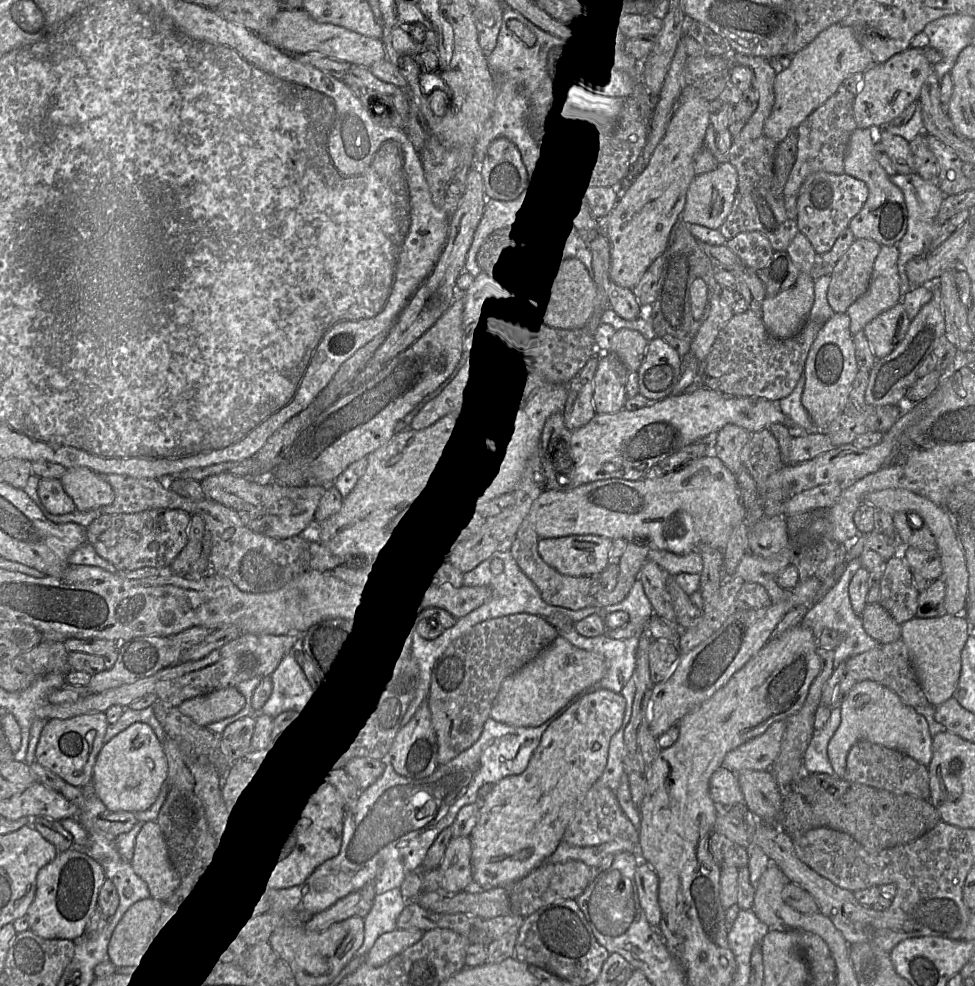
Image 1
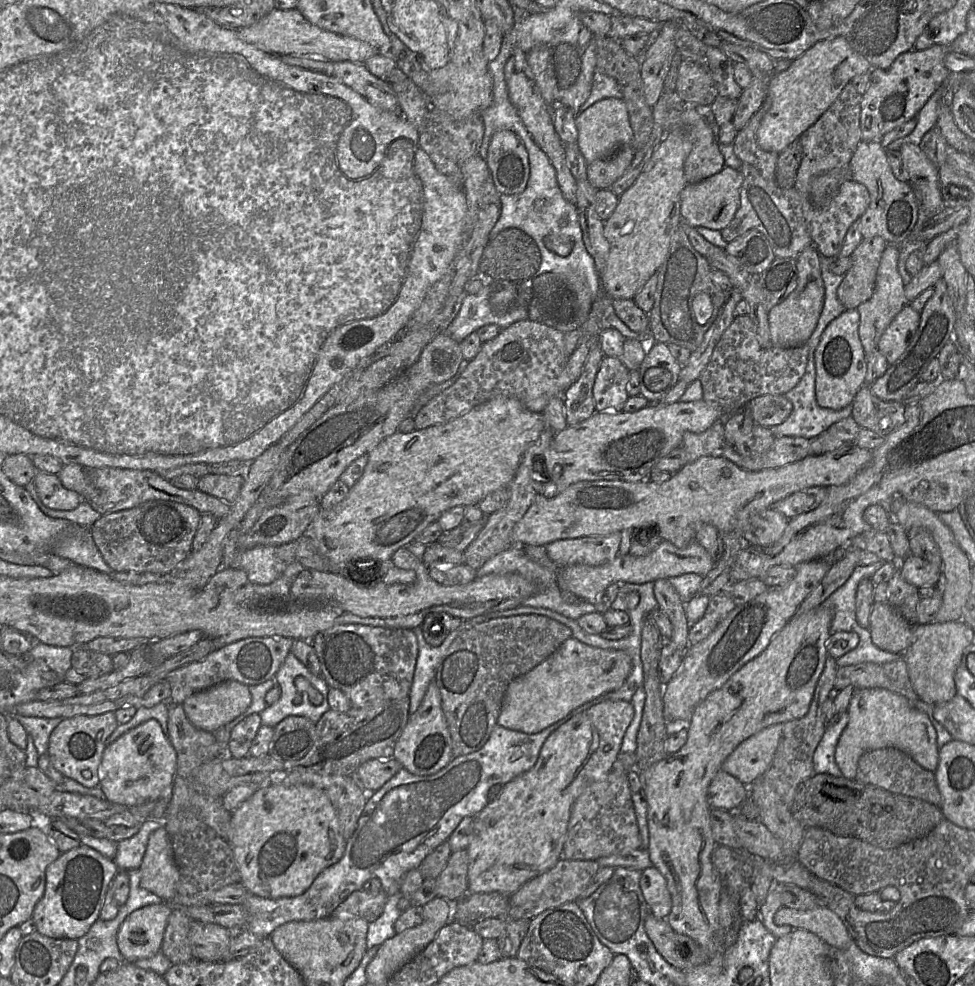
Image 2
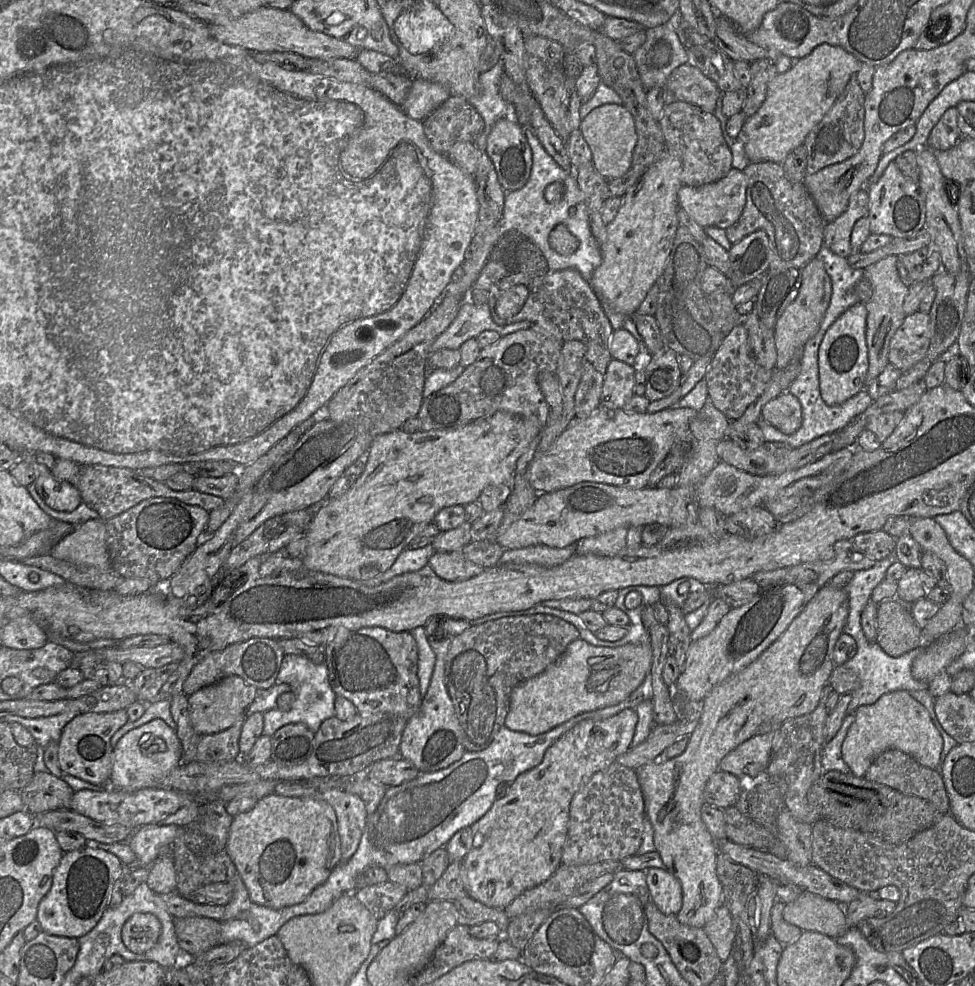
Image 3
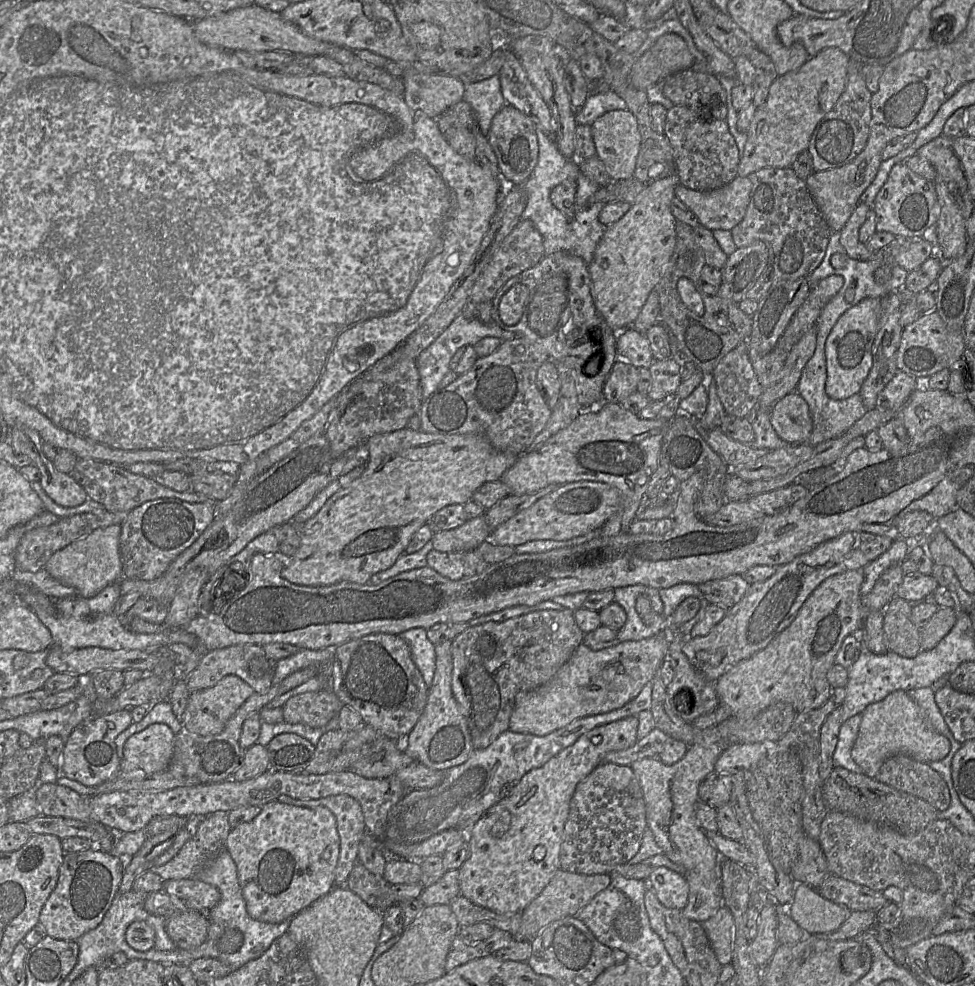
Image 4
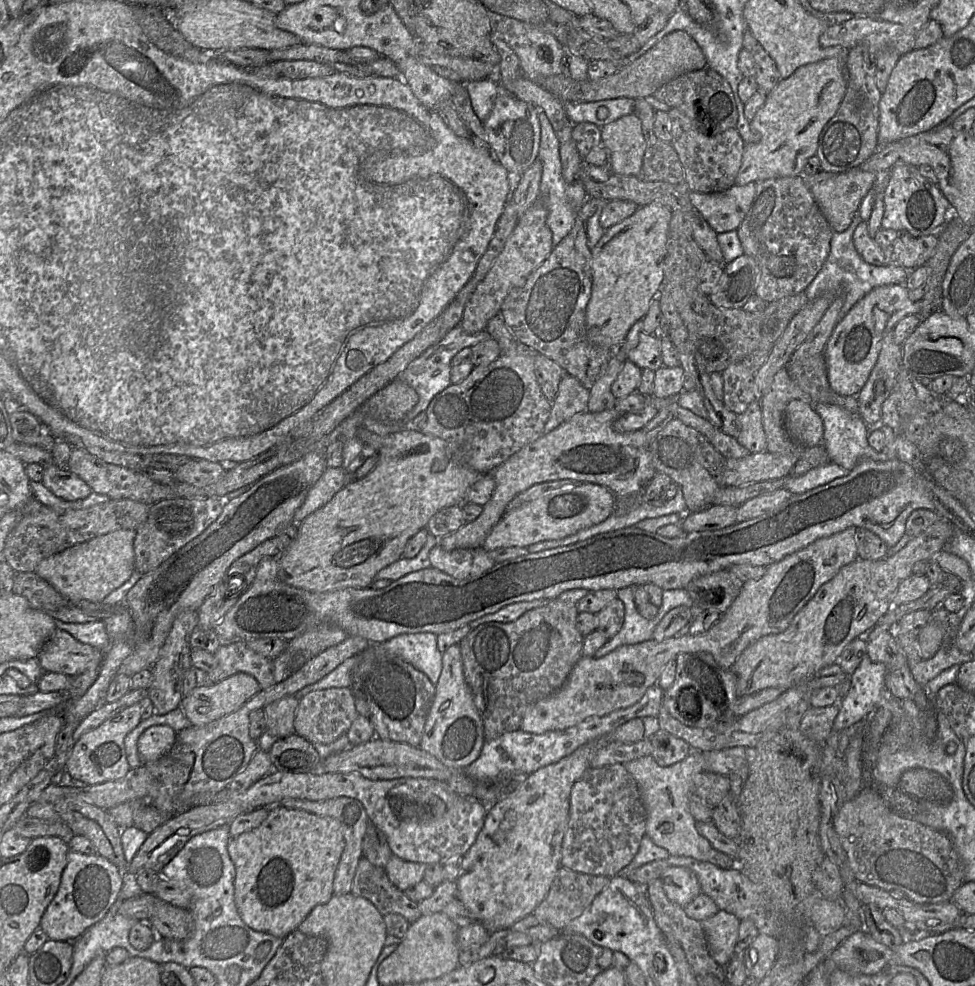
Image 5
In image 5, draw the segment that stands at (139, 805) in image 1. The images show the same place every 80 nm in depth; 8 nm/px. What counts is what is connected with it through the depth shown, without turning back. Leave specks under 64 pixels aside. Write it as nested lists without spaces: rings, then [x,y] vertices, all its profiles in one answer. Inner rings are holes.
[[[156,725],[145,730],[138,739],[137,748],[144,765],[165,756],[175,743],[176,732],[169,726]]]

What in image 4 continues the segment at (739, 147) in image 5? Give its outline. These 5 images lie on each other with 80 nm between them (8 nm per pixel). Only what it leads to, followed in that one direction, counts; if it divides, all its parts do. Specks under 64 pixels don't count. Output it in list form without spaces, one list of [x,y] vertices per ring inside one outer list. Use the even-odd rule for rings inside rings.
[[[674,105],[667,110],[664,135],[673,149],[676,174],[681,185],[697,191],[707,191],[720,188],[738,176],[738,166],[741,156],[725,120],[704,121],[698,118],[688,107]]]

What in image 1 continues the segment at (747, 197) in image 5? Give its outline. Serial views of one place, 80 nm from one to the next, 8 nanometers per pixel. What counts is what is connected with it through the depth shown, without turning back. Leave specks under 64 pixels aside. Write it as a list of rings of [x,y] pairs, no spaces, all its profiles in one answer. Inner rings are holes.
[[[719,163],[714,170],[695,176],[687,189],[684,208],[678,216],[679,221],[719,229],[732,210],[737,187],[737,170],[730,163]]]

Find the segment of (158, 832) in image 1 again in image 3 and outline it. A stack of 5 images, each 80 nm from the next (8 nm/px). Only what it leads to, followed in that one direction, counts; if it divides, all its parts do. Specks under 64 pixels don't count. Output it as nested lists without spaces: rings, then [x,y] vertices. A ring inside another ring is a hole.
[[[166,846],[149,865],[145,883],[159,895],[167,895],[176,890],[176,871],[171,846]]]

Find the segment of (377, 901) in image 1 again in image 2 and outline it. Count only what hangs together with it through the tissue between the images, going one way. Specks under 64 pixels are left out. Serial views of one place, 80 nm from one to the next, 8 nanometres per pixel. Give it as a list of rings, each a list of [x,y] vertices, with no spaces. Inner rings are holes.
[[[397,892],[388,896],[381,915],[376,920],[369,922],[366,937],[367,949],[380,945],[396,934],[394,925],[402,913],[398,908],[401,895],[401,892]]]

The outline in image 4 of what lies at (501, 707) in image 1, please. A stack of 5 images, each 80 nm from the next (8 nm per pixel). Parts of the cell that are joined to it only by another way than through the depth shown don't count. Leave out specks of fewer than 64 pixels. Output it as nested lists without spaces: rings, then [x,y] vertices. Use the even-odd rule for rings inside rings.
[[[664,634],[640,641],[625,641],[602,650],[592,650],[581,643],[550,681],[515,696],[509,730],[545,736],[578,718],[623,707],[659,673],[662,663],[668,658],[668,650],[668,635]]]

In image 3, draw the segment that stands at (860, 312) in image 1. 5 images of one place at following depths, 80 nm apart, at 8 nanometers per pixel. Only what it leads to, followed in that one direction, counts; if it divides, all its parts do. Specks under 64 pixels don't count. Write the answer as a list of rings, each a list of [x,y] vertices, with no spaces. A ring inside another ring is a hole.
[[[890,255],[869,265],[864,276],[872,286],[872,297],[865,303],[867,308],[866,341],[868,348],[869,368],[866,374],[865,387],[868,387],[889,364],[888,353],[890,341],[902,325],[905,318],[903,302],[908,293],[908,286],[899,277],[897,271],[898,257]]]

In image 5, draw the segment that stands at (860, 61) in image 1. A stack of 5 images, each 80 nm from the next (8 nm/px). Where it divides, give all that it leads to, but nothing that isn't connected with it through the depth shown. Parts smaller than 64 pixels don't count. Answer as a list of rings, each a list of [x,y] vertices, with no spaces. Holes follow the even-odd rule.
[[[837,58],[824,59],[801,66],[790,77],[781,79],[767,94],[766,101],[750,122],[751,134],[758,133],[760,140],[744,144],[742,164],[735,184],[742,186],[760,180],[802,175],[807,160],[816,155],[821,131],[836,114],[846,91],[847,71],[844,64]]]

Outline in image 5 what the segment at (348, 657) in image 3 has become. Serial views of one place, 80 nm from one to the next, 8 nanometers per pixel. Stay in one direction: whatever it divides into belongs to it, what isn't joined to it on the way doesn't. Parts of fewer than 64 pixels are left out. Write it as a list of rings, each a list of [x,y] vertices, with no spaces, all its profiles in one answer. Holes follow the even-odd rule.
[[[369,646],[356,656],[357,662],[352,669],[350,689],[355,698],[364,699],[367,702],[370,710],[369,720],[373,725],[376,737],[419,747],[426,718],[434,699],[435,685],[413,665],[400,657],[378,650],[378,646]]]

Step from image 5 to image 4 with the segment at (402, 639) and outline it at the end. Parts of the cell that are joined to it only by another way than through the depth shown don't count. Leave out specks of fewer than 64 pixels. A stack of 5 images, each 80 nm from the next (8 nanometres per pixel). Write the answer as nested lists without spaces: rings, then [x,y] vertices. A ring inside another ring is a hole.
[[[412,628],[398,634],[411,650],[414,663],[421,672],[428,688],[432,685],[435,673],[435,645],[429,640],[425,628]]]

